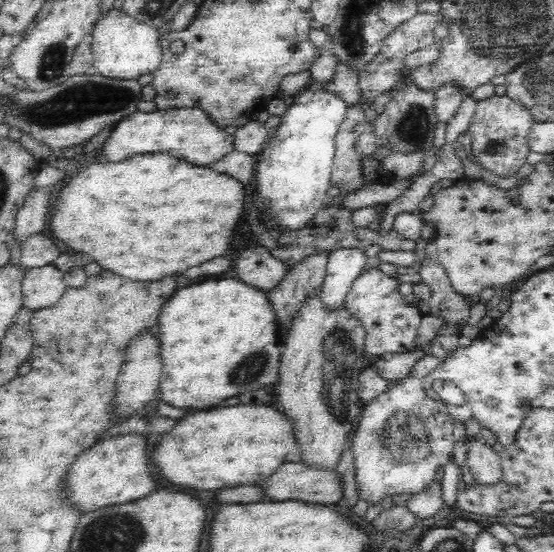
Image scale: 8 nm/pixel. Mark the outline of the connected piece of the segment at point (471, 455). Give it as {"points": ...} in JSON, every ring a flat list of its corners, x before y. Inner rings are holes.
{"points":[[465,439,467,447,467,463,474,482,479,486,497,486,502,477,502,465,500,454,493,447,487,446,474,439]]}

